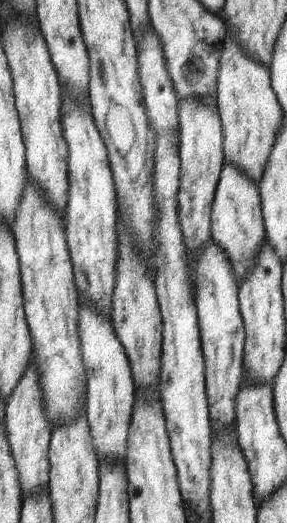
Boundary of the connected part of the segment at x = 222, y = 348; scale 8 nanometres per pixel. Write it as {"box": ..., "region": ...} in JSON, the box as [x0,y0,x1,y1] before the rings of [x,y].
{"box":[196,240,247,436],"region":[[[212,240],[201,249],[196,272],[196,306],[203,342],[203,353],[207,364],[207,395],[211,412],[213,436],[230,435],[236,430],[236,399],[243,387],[245,372],[245,343],[247,329],[239,301],[239,282],[231,262],[222,248]]]}

